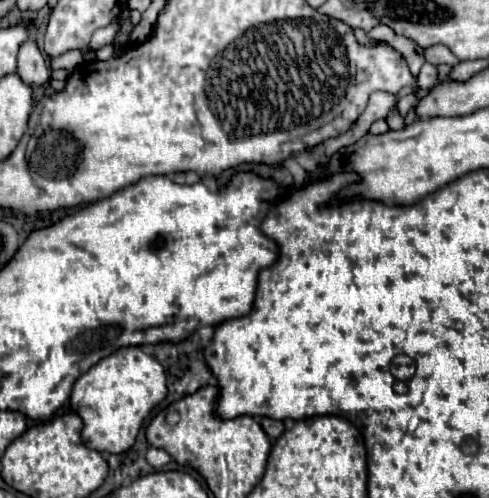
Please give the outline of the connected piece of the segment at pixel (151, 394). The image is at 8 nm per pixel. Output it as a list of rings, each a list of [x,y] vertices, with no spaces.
[[[140,346],[120,348],[102,358],[90,372],[82,374],[72,390],[72,410],[84,420],[82,442],[98,452],[126,452],[144,422],[144,418],[166,398],[166,374],[154,356],[142,352]]]

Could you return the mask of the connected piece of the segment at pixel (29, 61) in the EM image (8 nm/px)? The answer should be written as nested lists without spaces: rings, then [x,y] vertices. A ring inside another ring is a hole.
[[[30,36],[30,40],[26,40],[20,46],[18,52],[18,76],[22,76],[22,80],[26,80],[26,84],[30,84],[30,88],[40,88],[46,86],[50,82],[50,70],[34,42],[34,36]]]

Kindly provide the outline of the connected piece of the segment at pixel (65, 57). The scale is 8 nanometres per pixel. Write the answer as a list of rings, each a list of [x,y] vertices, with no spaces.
[[[70,50],[70,52],[66,52],[66,54],[62,54],[62,56],[58,56],[58,58],[52,60],[52,70],[60,70],[60,68],[64,68],[64,70],[74,70],[74,68],[80,66],[82,62],[84,62],[82,52],[80,52],[80,50]]]

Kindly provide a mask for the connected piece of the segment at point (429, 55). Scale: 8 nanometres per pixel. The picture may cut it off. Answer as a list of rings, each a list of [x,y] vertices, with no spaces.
[[[432,46],[424,54],[426,54],[426,62],[430,62],[434,66],[440,66],[440,64],[456,66],[458,64],[458,58],[446,46]]]

